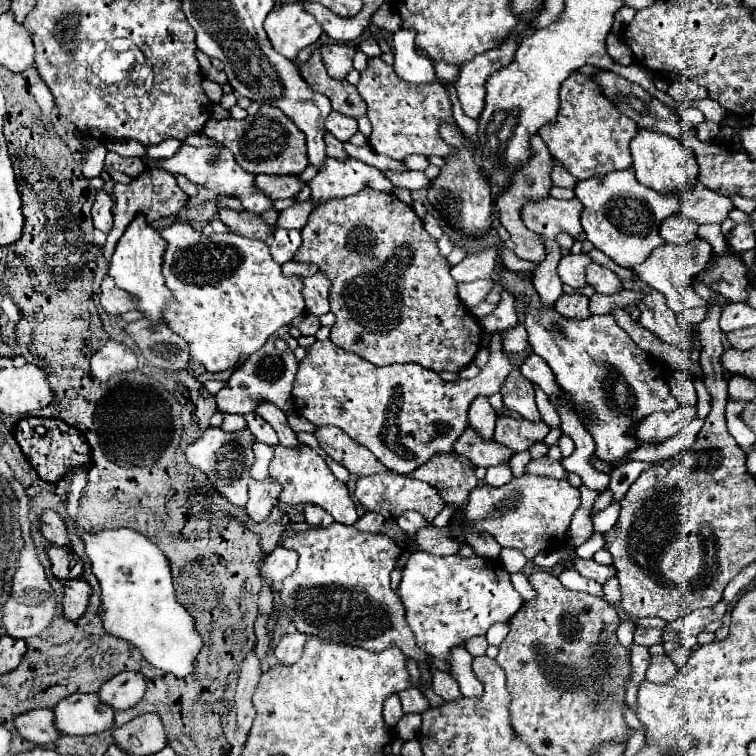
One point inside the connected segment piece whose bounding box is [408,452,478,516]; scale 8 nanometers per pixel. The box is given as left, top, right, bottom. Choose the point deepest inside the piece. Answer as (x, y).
(453, 476)

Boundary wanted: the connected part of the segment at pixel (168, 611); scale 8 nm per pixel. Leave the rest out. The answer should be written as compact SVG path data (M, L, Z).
M132 528L102 530L88 534L78 530L92 562L92 572L102 590L102 622L104 628L132 642L142 656L156 668L186 678L194 672L194 662L204 648L204 638L196 630L190 612L176 600L170 560L144 534Z

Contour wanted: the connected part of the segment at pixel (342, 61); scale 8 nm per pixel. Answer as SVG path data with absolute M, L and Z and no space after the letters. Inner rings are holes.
M326 44L322 46L322 60L326 64L326 70L332 78L344 80L346 74L352 70L352 58L356 54L356 48L350 44Z

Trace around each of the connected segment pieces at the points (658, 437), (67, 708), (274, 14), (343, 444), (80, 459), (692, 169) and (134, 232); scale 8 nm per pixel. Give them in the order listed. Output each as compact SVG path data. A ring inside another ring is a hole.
M680 406L674 412L658 412L650 414L646 420L640 422L636 436L640 444L662 444L664 440L672 438L678 430L682 430L692 418L696 418L696 408Z
M72 694L54 708L56 726L62 734L86 736L110 730L116 710L104 704L98 694Z
M298 2L274 8L264 22L264 30L274 50L290 60L294 60L300 50L318 42L322 34L316 18L312 14L306 14Z
M336 426L318 428L316 438L318 438L320 446L328 452L330 458L334 458L342 466L346 466L356 476L372 476L372 474L380 474L380 472L392 474L392 470L388 470L382 462L378 462L378 458L368 448L350 440L348 434L338 430Z
M24 418L16 426L16 438L18 438L28 462L32 464L32 468L46 482L58 482L70 470L78 470L78 468L90 470L92 468L90 446L88 446L86 438L82 436L82 432L74 426L68 426L66 422L62 422L58 418ZM40 424L46 426L44 436L40 436L36 432L36 426L40 426Z
M638 130L636 138L630 142L632 150L632 168L636 172L636 178L640 184L652 188L658 194L672 194L678 192L680 188L690 188L698 184L698 162L692 150L682 146L678 140L658 134L652 130Z
M138 214L126 228L124 236L118 240L116 250L110 260L110 276L114 278L116 286L130 292L134 298L138 298L138 310L148 318L152 324L158 324L162 320L162 310L166 302L170 302L172 294L164 284L162 276L162 258L166 252L166 240L160 236L156 228L152 228L146 222L144 214Z

